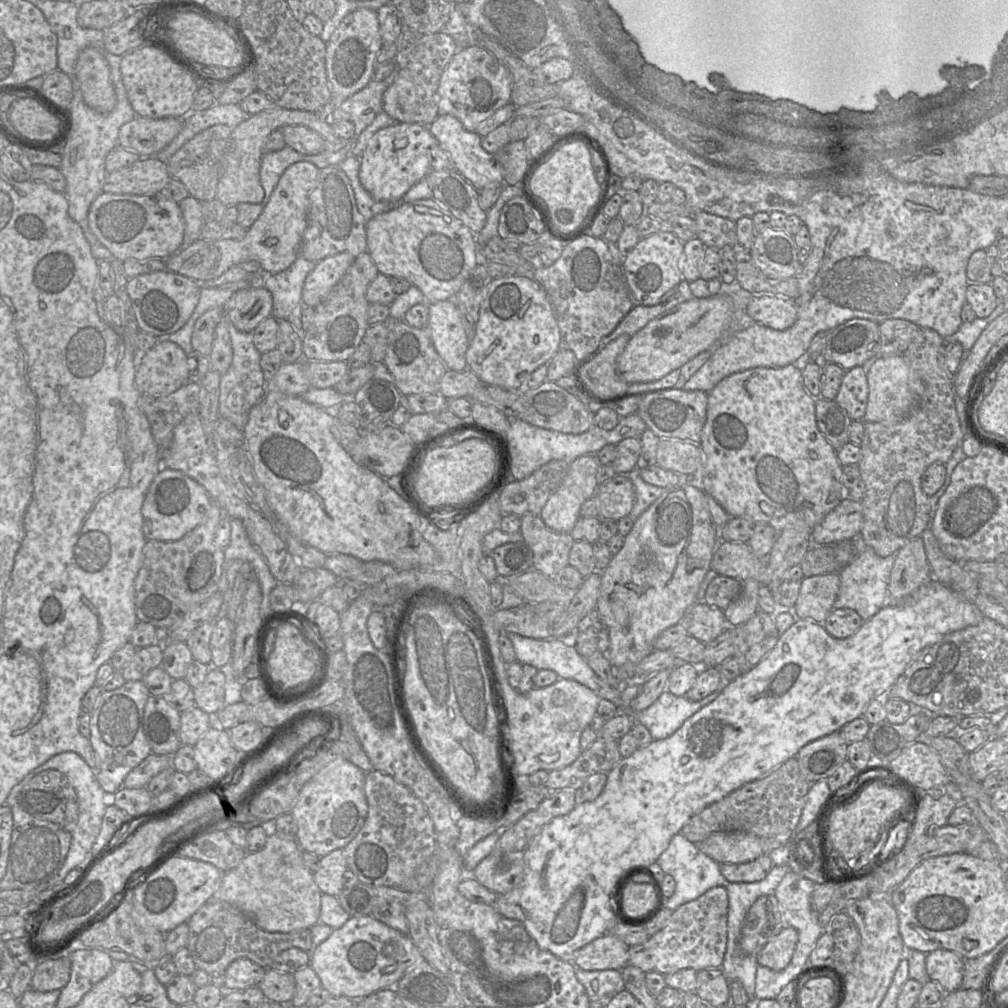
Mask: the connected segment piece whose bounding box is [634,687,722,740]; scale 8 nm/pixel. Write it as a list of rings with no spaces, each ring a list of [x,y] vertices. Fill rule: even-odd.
[[[722,687],[702,700],[692,701],[666,690],[647,709],[634,714],[634,720],[648,729],[653,740],[663,740],[672,736],[688,718],[713,702],[721,691]]]

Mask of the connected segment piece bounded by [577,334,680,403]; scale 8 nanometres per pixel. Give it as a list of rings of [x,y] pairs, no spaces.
[[[622,334],[606,346],[601,346],[591,360],[580,368],[577,374],[579,388],[591,399],[600,402],[617,402],[626,395],[644,395],[649,392],[673,388],[680,376],[680,369],[673,370],[663,378],[645,383],[627,383],[620,378],[616,370],[617,358],[621,355],[631,336]]]

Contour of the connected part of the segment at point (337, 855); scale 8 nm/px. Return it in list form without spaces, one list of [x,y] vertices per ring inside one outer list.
[[[336,849],[328,855],[321,858],[319,868],[314,872],[314,881],[324,894],[337,896],[344,889],[344,873],[348,870],[346,859],[342,849]]]

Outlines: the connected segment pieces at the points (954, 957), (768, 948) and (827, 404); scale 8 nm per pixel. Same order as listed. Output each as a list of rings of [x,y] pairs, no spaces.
[[[939,948],[926,954],[926,971],[930,980],[936,982],[944,992],[961,988],[963,980],[964,959],[956,952]]]
[[[783,926],[757,954],[757,964],[773,971],[785,969],[791,962],[797,942],[798,932]]]
[[[815,399],[816,423],[820,432],[835,451],[849,441],[849,426],[852,420],[847,412],[835,400]]]

